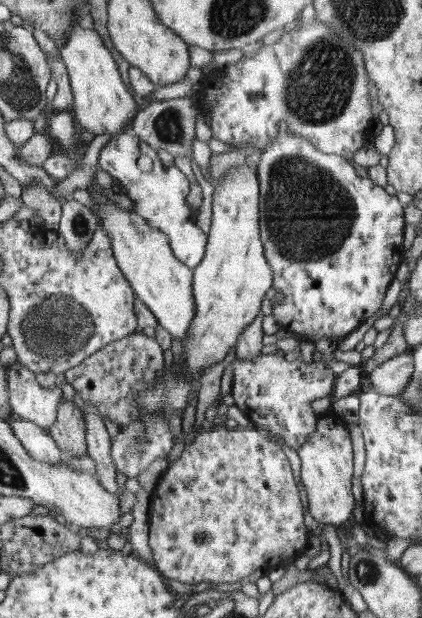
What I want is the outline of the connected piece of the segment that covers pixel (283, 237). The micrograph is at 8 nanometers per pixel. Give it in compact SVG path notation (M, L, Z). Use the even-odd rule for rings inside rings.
M285 126L280 129L279 136L262 151L258 162L258 178L260 181L261 194L261 236L264 247L266 248L266 258L274 271L273 290L284 295L278 302L274 302L273 313L277 323L288 332L293 332L300 340L319 341L327 339L329 341L341 342L347 336L347 333L353 331L353 327L359 327L361 321L371 317L373 313L381 307L387 285L393 279L393 273L397 265L401 263L401 251L406 247L401 247L401 237L403 236L403 217L401 205L393 195L387 195L381 187L373 185L369 178L359 177L353 167L345 161L342 156L336 154L323 154L318 149L313 148L311 143L302 137L291 134Z

